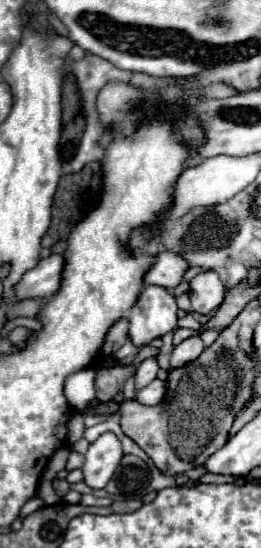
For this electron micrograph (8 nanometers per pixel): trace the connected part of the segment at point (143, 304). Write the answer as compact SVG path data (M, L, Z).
M146 286L144 292L142 292L142 296L138 298L138 302L132 306L128 320L130 320L130 340L136 346L150 344L154 338L160 338L166 332L170 332L170 330L176 328L176 322L178 322L178 306L176 306L176 300L162 286Z

